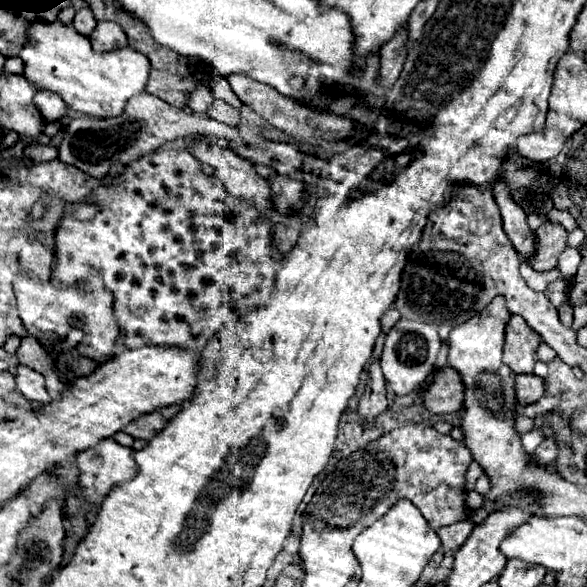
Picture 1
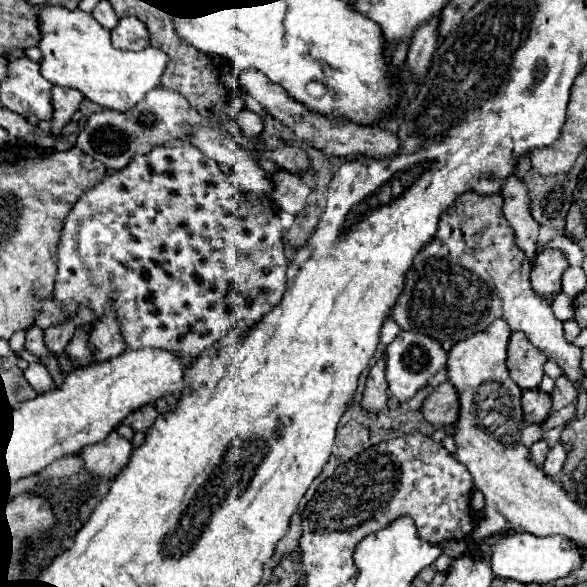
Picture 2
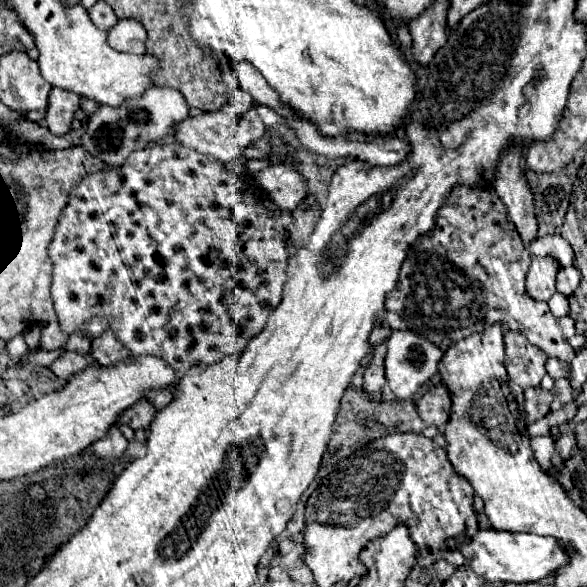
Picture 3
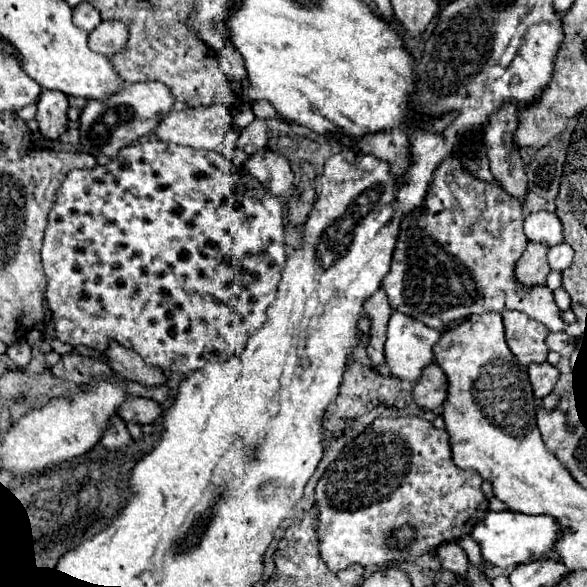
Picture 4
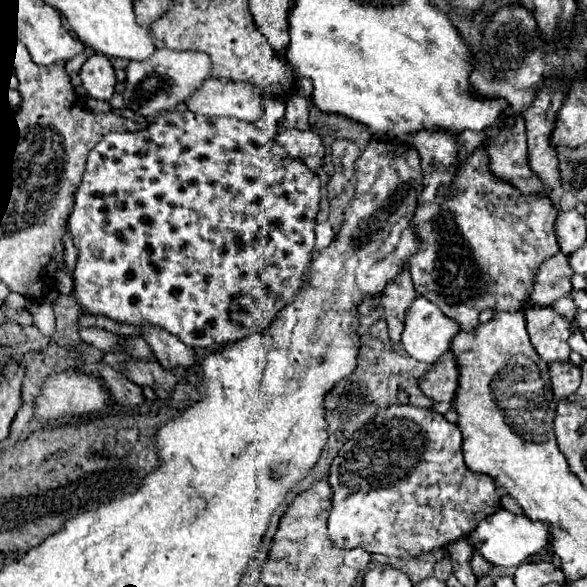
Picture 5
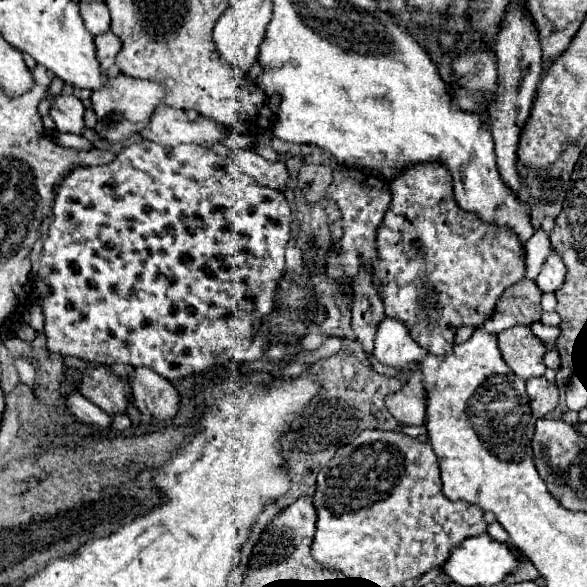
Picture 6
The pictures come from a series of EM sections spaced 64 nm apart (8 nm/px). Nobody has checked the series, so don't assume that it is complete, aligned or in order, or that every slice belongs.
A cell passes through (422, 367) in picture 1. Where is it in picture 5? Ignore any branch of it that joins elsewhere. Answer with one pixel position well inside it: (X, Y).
(428, 334)

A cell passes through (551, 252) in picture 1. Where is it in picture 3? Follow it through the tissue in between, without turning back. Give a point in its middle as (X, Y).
(541, 281)

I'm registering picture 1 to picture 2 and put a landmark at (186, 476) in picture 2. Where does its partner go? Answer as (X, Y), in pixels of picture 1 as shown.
(187, 477)

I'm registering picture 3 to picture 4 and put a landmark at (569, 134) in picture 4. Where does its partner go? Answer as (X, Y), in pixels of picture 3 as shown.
(578, 158)

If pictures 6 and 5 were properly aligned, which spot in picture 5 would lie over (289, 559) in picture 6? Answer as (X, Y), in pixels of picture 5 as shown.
(307, 531)

